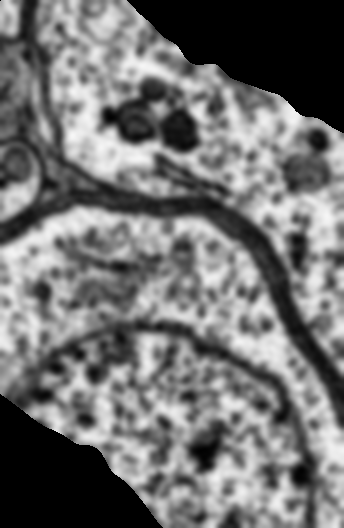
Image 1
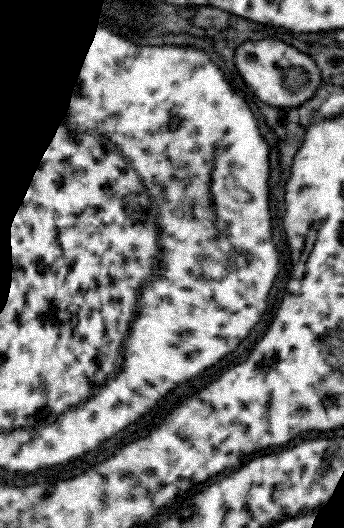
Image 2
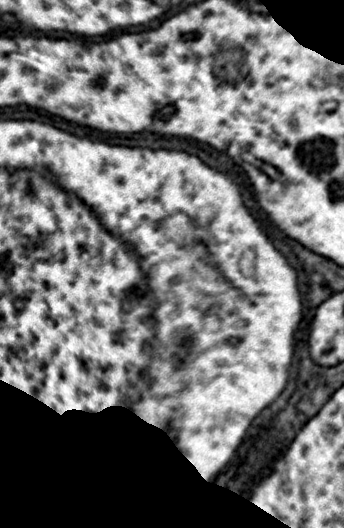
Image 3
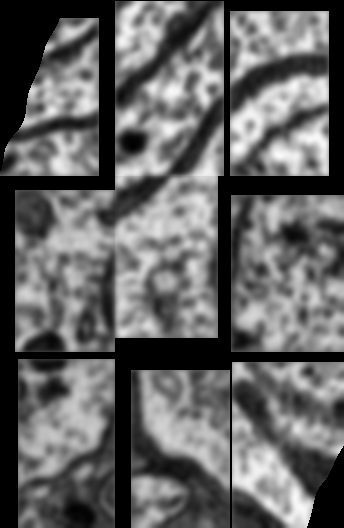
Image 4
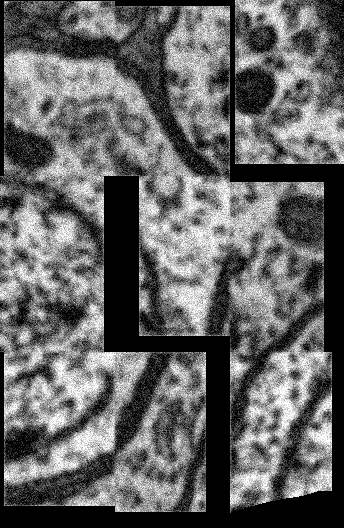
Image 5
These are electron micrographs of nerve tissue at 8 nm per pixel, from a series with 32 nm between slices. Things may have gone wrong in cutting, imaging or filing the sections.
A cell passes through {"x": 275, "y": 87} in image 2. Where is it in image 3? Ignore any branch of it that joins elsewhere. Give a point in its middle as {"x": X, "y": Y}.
{"x": 343, "y": 326}

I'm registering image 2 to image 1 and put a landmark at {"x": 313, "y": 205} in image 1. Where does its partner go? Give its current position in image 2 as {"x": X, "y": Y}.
{"x": 308, "y": 360}

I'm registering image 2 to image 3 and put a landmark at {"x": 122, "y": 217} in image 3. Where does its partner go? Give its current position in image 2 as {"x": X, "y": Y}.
{"x": 160, "y": 295}

